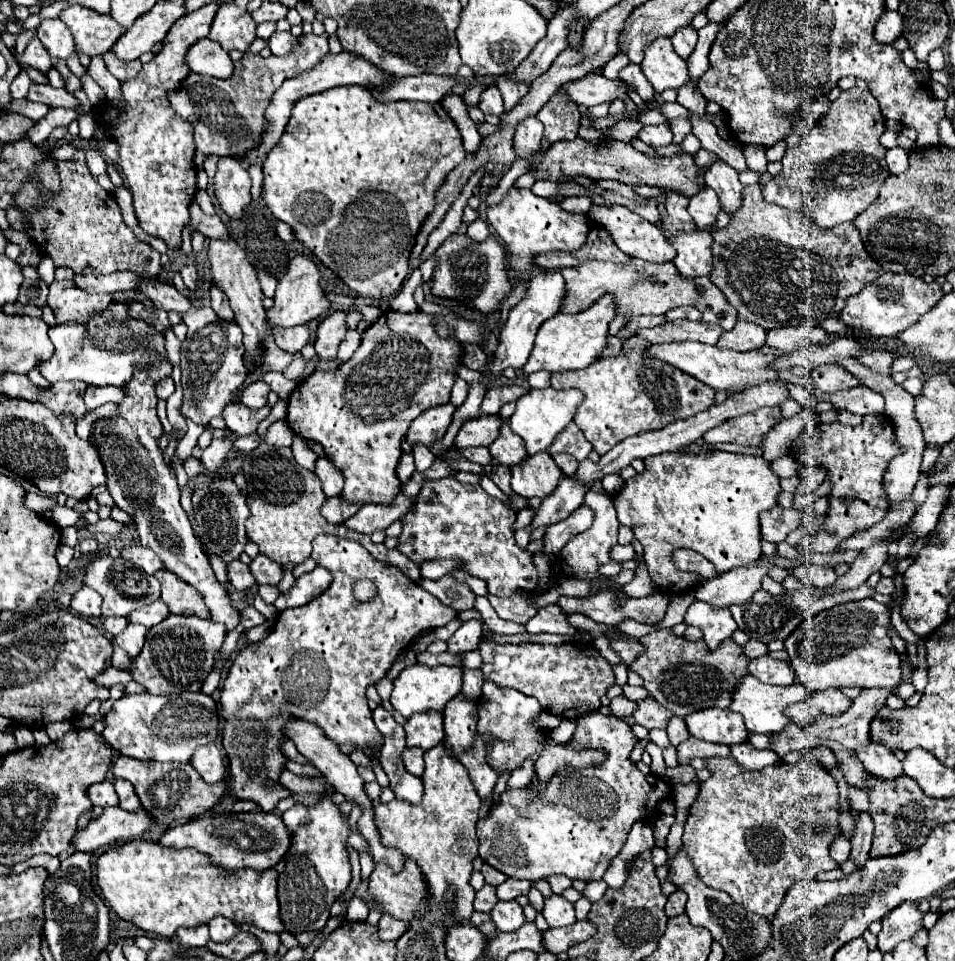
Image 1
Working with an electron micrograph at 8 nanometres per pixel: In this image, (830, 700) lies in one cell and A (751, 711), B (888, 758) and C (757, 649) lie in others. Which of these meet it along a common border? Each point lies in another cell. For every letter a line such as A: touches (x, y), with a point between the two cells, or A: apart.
A: touches (792, 704)
B: apart
C: apart

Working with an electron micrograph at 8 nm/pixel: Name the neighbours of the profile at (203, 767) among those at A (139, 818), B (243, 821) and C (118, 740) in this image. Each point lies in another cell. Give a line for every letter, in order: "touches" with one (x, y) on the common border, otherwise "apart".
A: apart
B: apart
C: touches (198, 748)

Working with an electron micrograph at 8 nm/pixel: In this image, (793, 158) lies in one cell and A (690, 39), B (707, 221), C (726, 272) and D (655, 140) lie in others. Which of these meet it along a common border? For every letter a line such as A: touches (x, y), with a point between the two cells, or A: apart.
A: apart
B: apart
C: touches (800, 212)
D: apart

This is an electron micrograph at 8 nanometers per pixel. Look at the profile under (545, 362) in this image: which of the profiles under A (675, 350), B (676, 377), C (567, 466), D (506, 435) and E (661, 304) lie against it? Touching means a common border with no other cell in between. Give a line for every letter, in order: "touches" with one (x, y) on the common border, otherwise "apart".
A: apart
B: touches (576, 369)
C: apart
D: apart
E: touches (594, 302)

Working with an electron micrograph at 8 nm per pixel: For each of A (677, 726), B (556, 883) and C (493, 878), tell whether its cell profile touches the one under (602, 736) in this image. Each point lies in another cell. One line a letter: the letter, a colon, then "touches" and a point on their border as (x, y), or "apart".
A: apart
B: touches (560, 874)
C: touches (495, 868)

